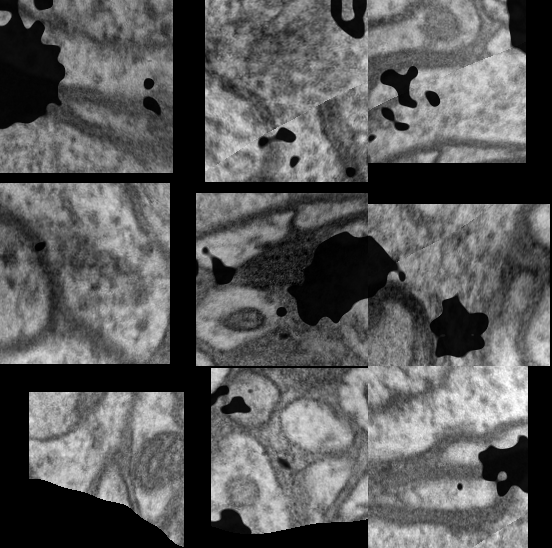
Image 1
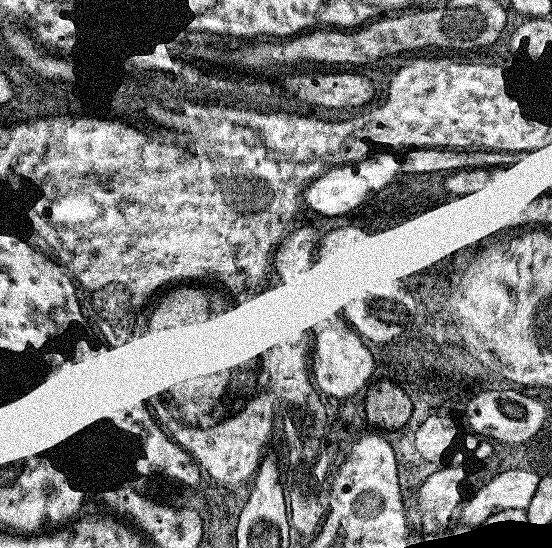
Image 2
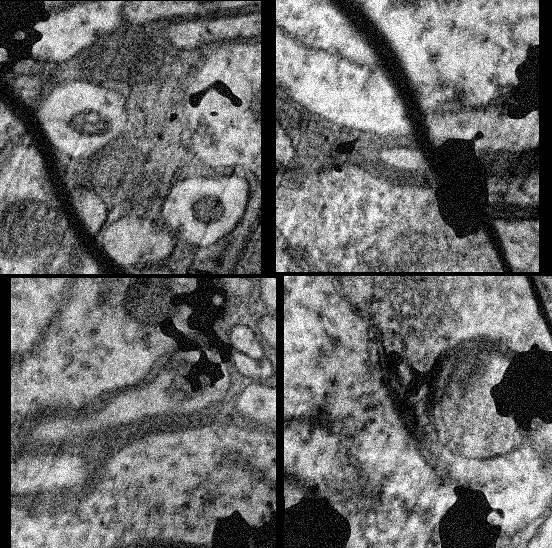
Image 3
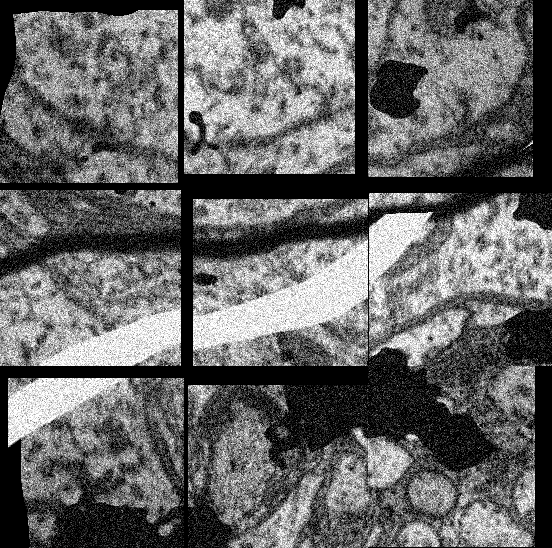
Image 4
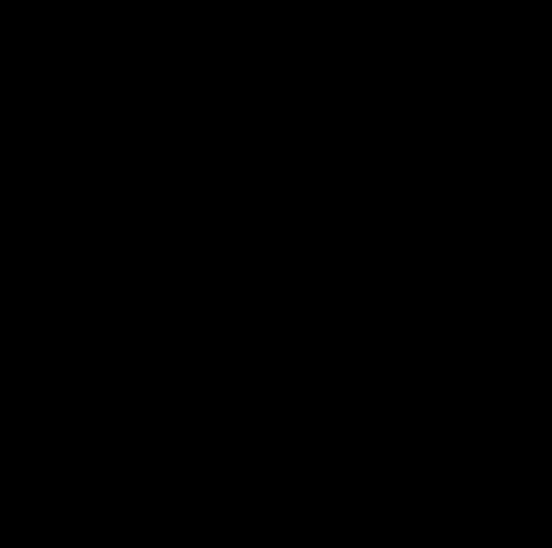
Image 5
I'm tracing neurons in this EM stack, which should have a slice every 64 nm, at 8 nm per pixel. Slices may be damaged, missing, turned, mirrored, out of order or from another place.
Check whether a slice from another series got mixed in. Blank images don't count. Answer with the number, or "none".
none

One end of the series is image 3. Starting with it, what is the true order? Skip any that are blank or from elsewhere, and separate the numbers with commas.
3, 1, 4, 2

